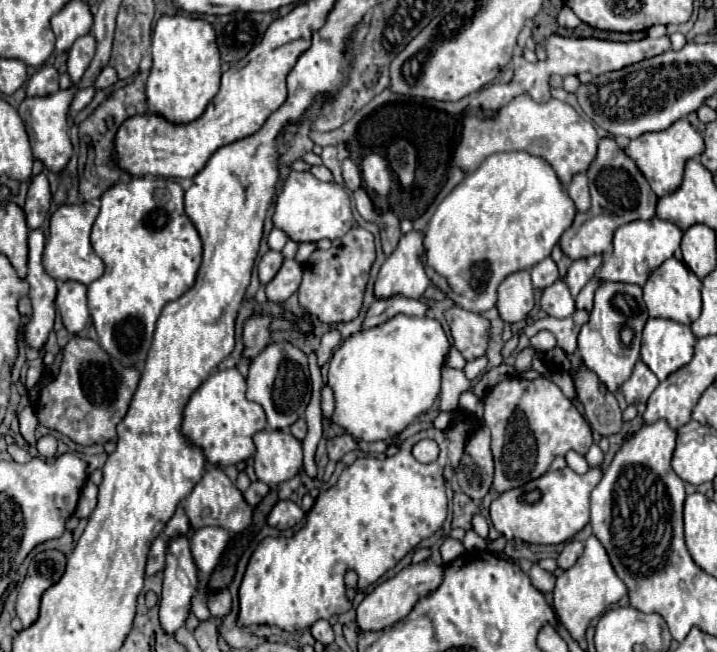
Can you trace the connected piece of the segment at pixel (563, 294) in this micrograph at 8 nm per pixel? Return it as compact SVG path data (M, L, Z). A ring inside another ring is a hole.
M563 279L549 285L541 295L541 309L551 317L569 317L575 311L575 299L569 293L569 287Z

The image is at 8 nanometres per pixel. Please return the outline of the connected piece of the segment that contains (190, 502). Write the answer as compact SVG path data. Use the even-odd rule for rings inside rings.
M211 467L201 481L193 487L191 495L183 501L183 509L189 517L189 525L193 529L201 529L201 527L223 527L229 533L241 533L251 525L251 513L253 509L249 507L249 503L243 499L241 493L241 529L239 529L239 489L229 481L229 477L219 469L219 467Z

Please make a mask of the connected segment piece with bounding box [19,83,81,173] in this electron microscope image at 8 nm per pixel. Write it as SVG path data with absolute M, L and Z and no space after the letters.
M81 83L77 87L57 91L57 93L47 95L47 97L27 97L19 105L19 115L21 115L21 119L23 119L25 127L27 127L27 133L29 133L33 157L37 161L41 161L47 171L61 173L67 167L69 159L71 159L73 145L69 141L69 135L67 135L67 109L69 109L73 93L79 91L79 89L81 89Z

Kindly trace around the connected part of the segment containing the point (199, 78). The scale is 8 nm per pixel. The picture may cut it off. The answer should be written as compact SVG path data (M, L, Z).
M163 15L153 29L151 55L153 67L145 85L147 111L167 119L173 125L185 125L199 119L217 95L221 79L221 59L213 27L201 19Z

